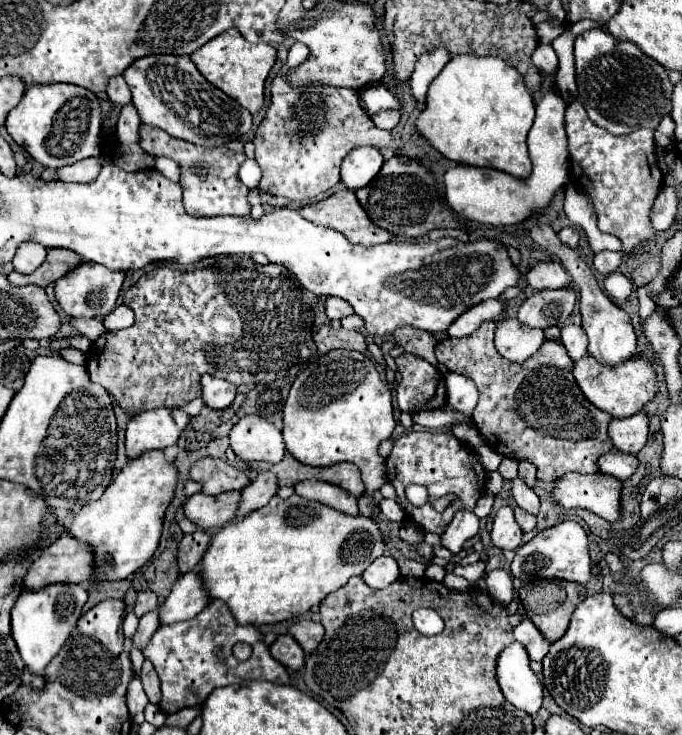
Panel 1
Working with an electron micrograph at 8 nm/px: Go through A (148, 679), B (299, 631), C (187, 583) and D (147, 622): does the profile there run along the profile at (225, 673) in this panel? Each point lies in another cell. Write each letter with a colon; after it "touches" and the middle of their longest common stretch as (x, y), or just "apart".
A: touches (158, 678)
B: apart
C: touches (187, 619)
D: touches (150, 638)

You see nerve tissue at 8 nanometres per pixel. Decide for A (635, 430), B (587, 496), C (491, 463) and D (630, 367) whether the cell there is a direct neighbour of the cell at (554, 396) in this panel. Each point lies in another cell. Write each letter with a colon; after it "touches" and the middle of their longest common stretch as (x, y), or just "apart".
A: touches (609, 435)
B: touches (575, 472)
C: touches (494, 450)
D: touches (586, 396)

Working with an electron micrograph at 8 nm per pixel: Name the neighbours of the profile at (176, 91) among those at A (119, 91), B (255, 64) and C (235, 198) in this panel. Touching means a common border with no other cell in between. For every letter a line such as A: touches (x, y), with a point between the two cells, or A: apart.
A: touches (128, 87)
B: touches (218, 87)
C: touches (187, 141)

